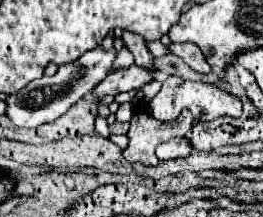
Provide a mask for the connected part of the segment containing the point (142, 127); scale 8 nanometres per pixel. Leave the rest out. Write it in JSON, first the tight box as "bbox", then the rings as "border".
{"bbox":[125,106,193,166],"border":[[[135,106],[135,114],[131,118],[131,128],[127,132],[129,146],[125,148],[125,158],[129,162],[143,162],[147,166],[157,164],[155,148],[171,138],[185,136],[191,130],[193,116],[185,108],[177,120],[161,122],[153,118],[145,106]]]}

